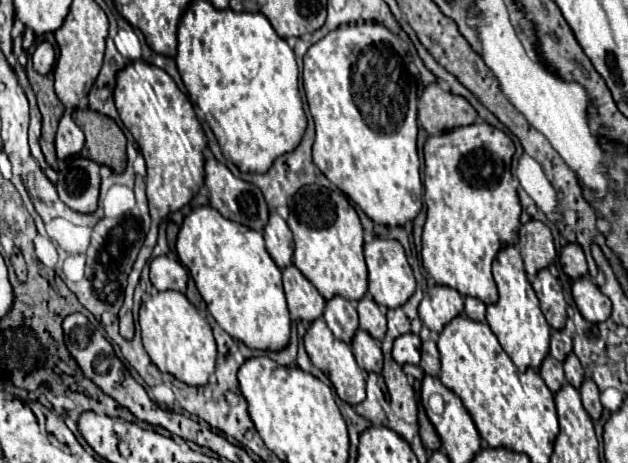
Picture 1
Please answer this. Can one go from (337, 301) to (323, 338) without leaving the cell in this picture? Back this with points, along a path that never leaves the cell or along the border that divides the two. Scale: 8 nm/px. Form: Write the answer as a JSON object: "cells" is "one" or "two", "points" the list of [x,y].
{"cells":"two","points":[[323,317],[332,334],[338,340],[351,345]]}

